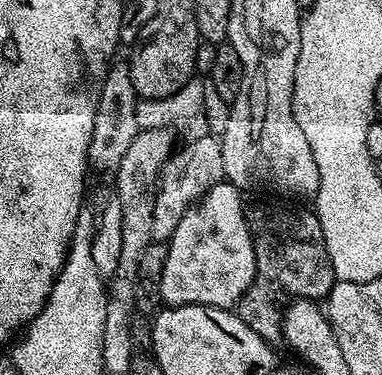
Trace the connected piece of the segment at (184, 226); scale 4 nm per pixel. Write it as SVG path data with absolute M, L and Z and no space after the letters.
M225 180L217 182L203 198L191 206L180 220L176 232L168 239L164 276L157 293L167 307L172 306L220 306L230 308L242 297L254 279L254 241L250 239L247 211L242 210L243 191Z

